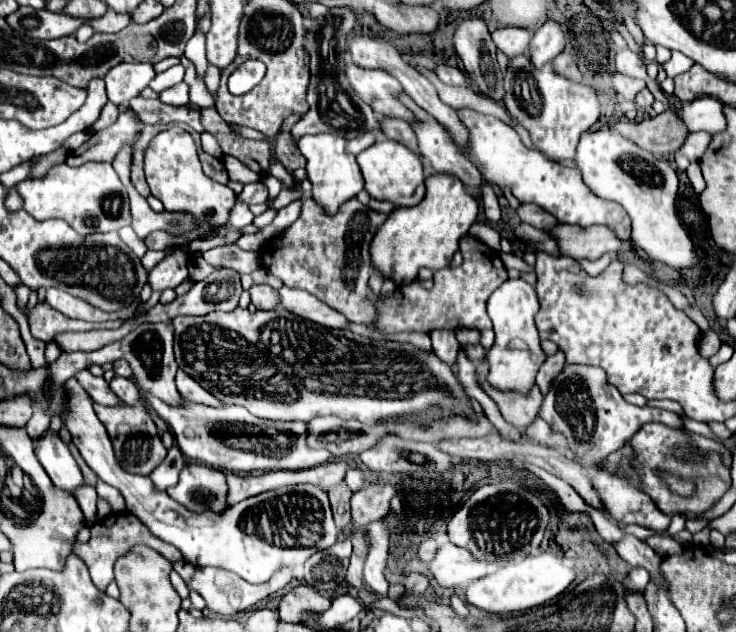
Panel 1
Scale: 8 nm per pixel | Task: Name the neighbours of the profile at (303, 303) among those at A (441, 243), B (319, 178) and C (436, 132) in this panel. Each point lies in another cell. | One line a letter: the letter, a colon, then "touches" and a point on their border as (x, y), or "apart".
A: apart
B: apart
C: apart

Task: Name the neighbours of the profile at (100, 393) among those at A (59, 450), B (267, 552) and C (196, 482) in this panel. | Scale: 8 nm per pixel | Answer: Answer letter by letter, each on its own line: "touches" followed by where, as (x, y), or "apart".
A: apart
B: touches (83, 389)
C: apart

